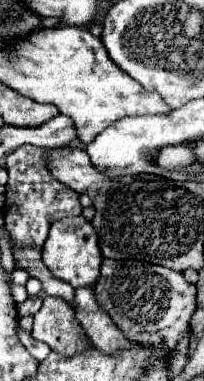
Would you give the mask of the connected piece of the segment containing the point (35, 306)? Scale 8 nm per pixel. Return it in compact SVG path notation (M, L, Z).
M35 295L35 297L29 297L25 303L17 305L17 311L19 311L19 317L23 315L35 315L41 307L41 301L43 301L43 295Z

